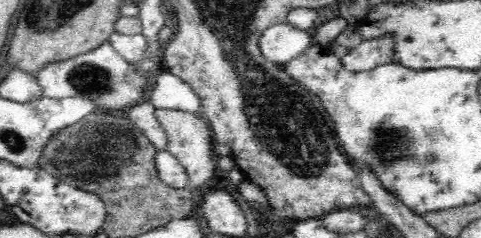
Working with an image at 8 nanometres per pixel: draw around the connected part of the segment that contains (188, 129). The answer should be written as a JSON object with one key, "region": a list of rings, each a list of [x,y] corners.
{"region":[[[156,109],[155,115],[160,121],[161,127],[168,133],[168,152],[177,157],[178,162],[186,169],[189,177],[186,190],[192,192],[200,189],[215,174],[216,156],[213,152],[214,140],[211,136],[210,125],[198,114],[192,115],[179,110]]]}

